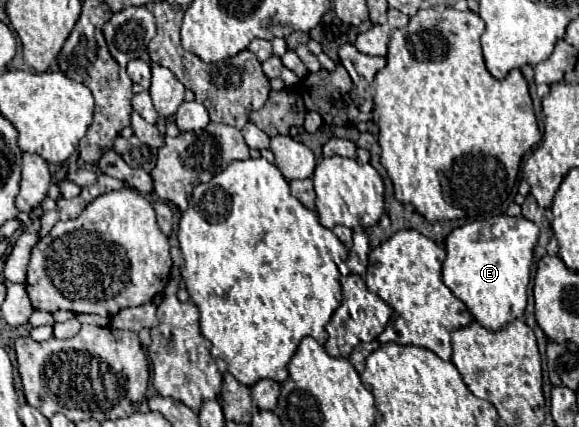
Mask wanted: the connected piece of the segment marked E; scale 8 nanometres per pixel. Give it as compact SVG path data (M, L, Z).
M505 214L459 226L447 236L443 282L487 330L501 330L523 316L537 238L539 228L533 222L523 216L511 218Z

